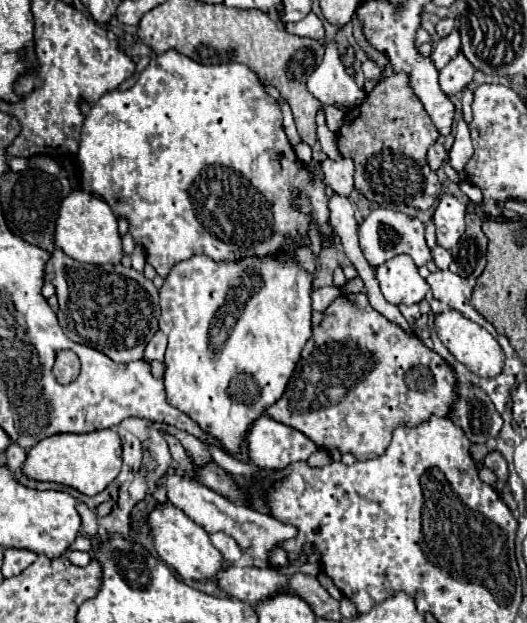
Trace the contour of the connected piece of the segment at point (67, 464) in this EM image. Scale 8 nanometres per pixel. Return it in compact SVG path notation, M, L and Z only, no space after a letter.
M102 429L92 433L56 433L38 441L26 455L22 473L36 481L52 481L74 487L84 495L98 495L112 483L122 467L122 443L116 431Z

